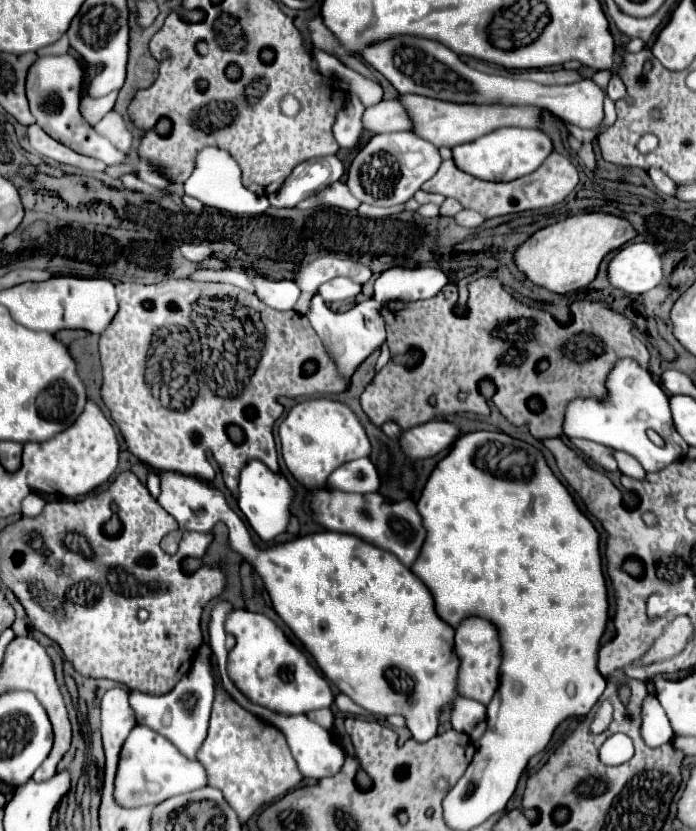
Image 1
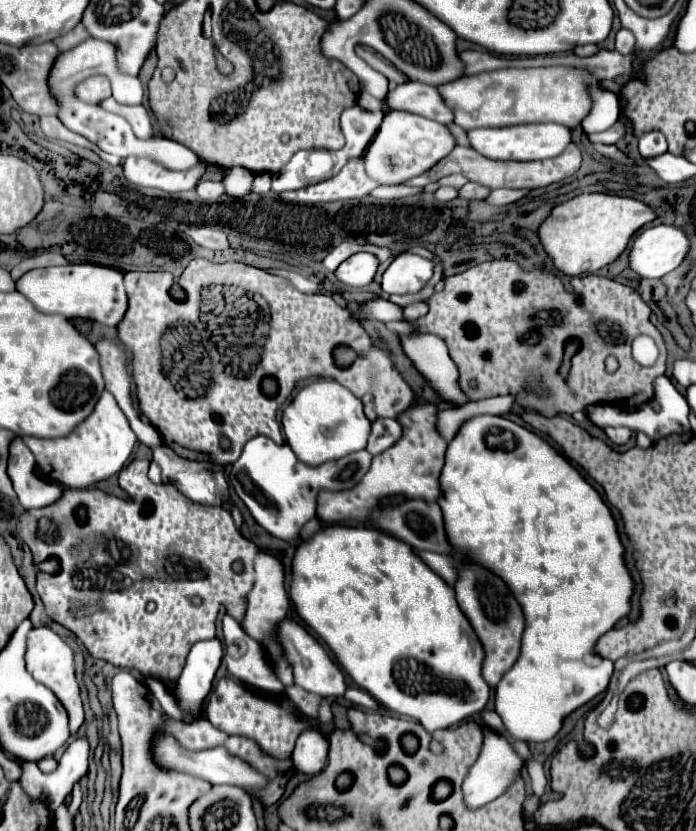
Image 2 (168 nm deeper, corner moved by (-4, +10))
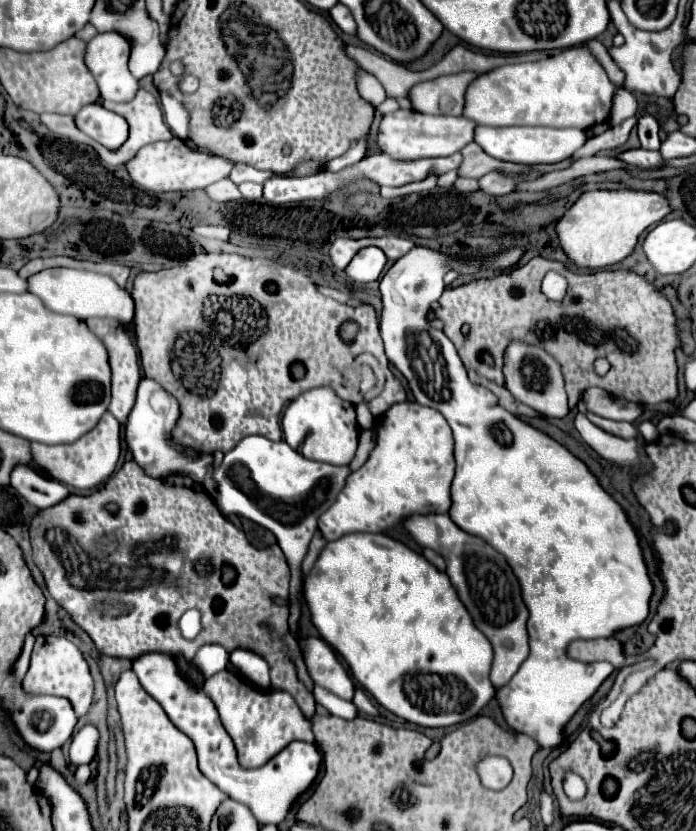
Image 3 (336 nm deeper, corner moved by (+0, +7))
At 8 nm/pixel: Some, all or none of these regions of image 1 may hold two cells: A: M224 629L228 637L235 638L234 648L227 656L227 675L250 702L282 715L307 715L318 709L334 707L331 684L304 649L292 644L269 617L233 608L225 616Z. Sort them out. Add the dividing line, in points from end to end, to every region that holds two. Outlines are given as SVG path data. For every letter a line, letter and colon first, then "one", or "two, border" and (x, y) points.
A: one

